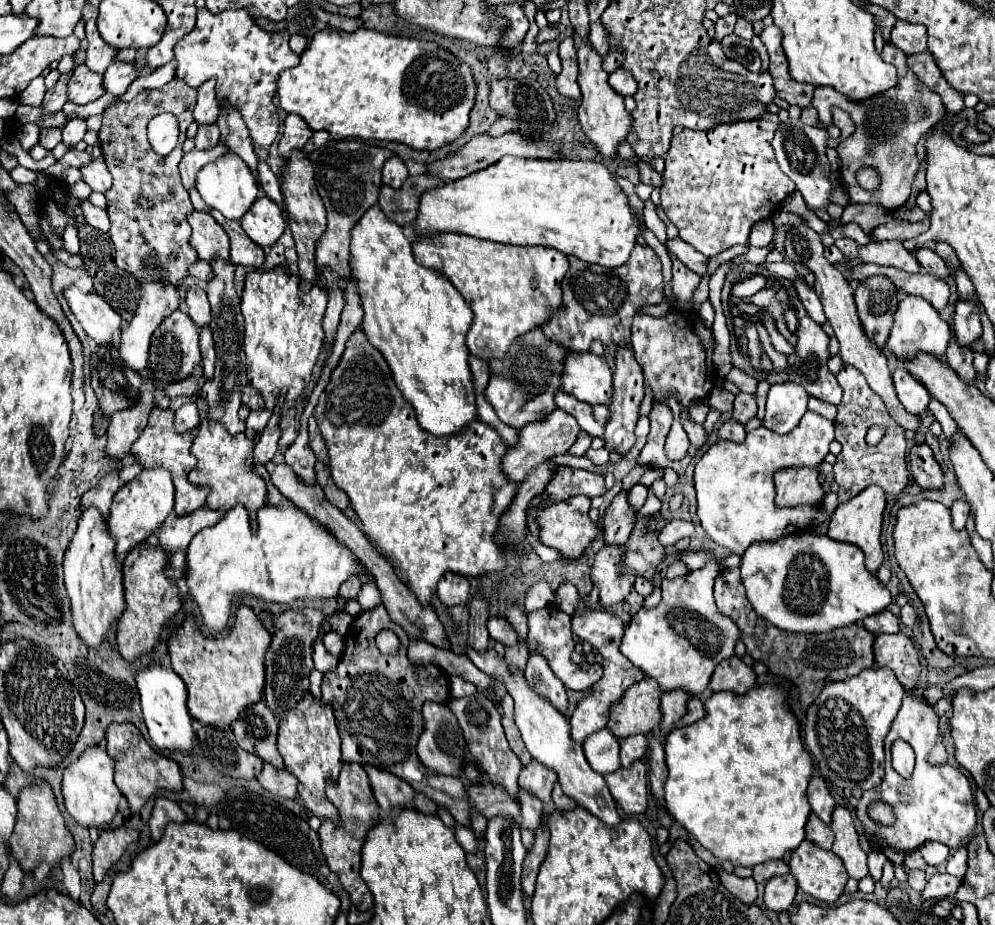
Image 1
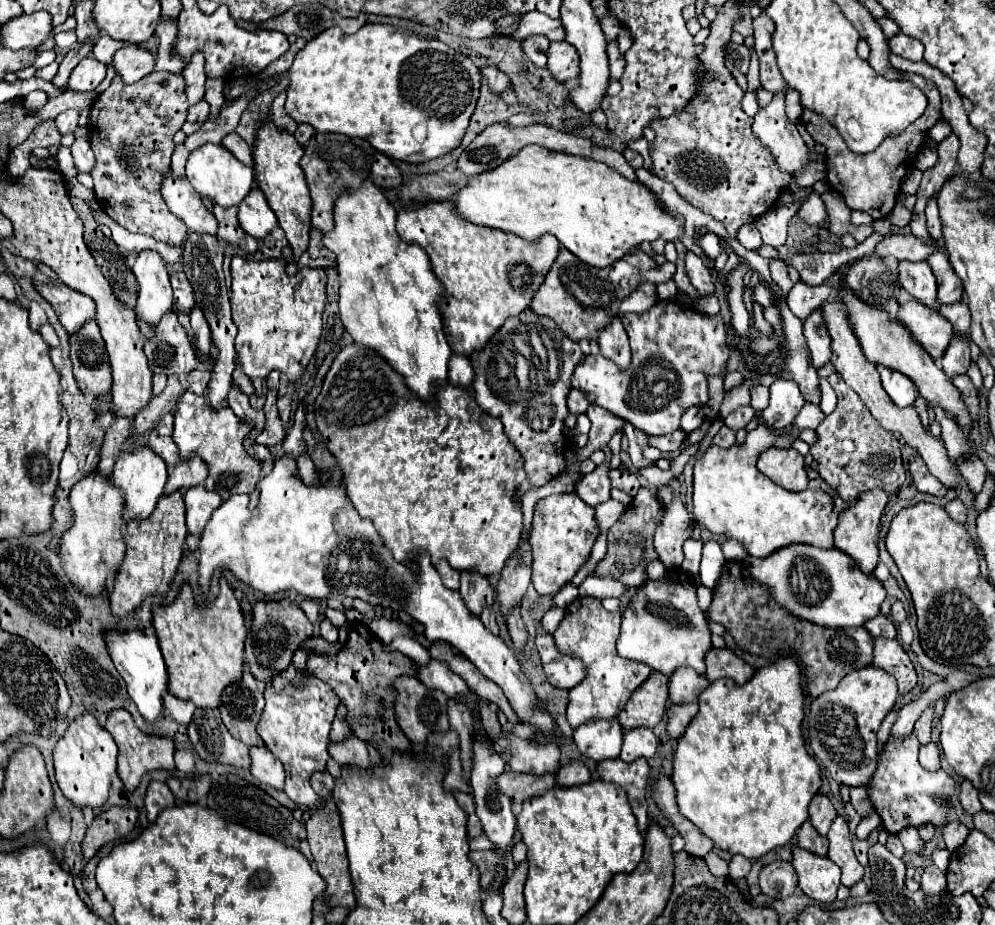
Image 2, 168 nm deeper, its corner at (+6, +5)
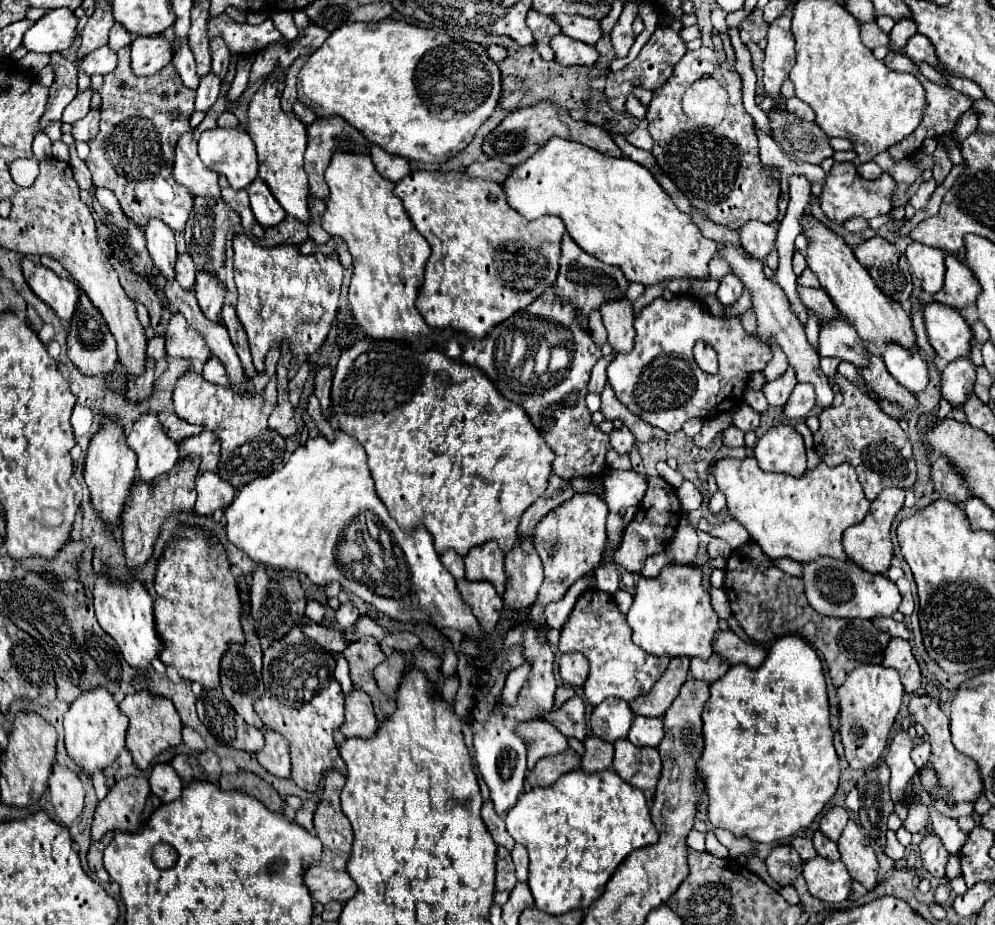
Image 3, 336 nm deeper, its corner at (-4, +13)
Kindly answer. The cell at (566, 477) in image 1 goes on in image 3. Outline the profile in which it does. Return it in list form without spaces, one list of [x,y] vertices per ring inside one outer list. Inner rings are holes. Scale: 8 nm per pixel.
[[[626,426],[614,428],[610,440],[612,440],[612,448],[614,448],[618,454],[628,454],[628,452],[632,450],[632,444],[636,442],[636,438],[632,436],[630,430],[626,430]]]

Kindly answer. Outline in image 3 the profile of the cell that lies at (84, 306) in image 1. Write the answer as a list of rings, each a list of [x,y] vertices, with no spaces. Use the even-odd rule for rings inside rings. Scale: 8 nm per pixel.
[[[30,258],[22,260],[22,274],[30,290],[48,304],[62,322],[72,318],[74,306],[78,304],[78,284],[74,280],[60,278],[50,268],[40,262],[32,262]]]

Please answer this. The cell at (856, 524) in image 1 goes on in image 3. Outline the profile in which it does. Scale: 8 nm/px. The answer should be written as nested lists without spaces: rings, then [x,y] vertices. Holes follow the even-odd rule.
[[[896,488],[882,490],[882,494],[872,502],[866,518],[860,524],[846,530],[844,550],[852,562],[856,562],[858,566],[862,566],[864,570],[868,570],[872,574],[886,574],[888,572],[892,556],[894,556],[894,548],[892,548],[892,540],[890,540],[890,528],[892,528],[894,516],[902,508],[902,502],[904,502],[904,490],[896,490]]]

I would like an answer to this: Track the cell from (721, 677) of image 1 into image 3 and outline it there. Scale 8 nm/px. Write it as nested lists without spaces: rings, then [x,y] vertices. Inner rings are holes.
[[[718,630],[714,634],[712,646],[714,646],[714,652],[726,658],[730,664],[748,664],[756,668],[766,658],[766,650],[762,646],[740,640],[732,630]]]

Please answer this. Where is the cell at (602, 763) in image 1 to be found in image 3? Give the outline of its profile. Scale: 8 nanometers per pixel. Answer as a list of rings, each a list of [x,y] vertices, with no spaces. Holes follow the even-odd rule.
[[[606,698],[600,706],[594,708],[590,724],[592,724],[594,736],[614,742],[618,738],[626,738],[632,718],[634,718],[634,714],[626,700]]]

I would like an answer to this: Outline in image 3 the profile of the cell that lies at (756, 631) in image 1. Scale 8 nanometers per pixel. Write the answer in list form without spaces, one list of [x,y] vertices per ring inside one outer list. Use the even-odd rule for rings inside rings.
[[[748,542],[732,550],[724,572],[724,592],[730,598],[734,618],[740,622],[748,638],[766,644],[774,642],[776,636],[802,636],[826,660],[834,686],[842,686],[846,674],[856,666],[882,662],[884,650],[890,642],[888,634],[882,634],[878,628],[874,628],[870,620],[842,620],[816,614],[806,600],[804,582],[776,568],[756,544]]]

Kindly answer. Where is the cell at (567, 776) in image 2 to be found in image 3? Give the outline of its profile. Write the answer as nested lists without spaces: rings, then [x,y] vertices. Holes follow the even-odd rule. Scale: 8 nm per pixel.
[[[588,736],[586,742],[586,756],[582,758],[582,770],[586,772],[598,772],[612,768],[612,744],[606,740],[600,740],[596,736]]]

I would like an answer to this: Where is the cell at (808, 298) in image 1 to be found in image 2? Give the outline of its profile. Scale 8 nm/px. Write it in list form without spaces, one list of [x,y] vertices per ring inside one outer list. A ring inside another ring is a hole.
[[[814,310],[806,320],[804,320],[804,336],[808,340],[808,348],[812,354],[812,364],[816,368],[824,366],[830,360],[830,336],[826,332],[822,314]]]

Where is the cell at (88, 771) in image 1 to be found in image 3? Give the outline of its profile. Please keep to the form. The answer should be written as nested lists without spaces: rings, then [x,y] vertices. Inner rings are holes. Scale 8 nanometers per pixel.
[[[98,686],[94,690],[88,690],[88,692],[82,692],[72,702],[68,712],[64,714],[66,750],[68,750],[70,758],[78,766],[82,766],[88,774],[92,774],[96,768],[110,766],[118,758],[120,750],[124,748],[126,730],[128,730],[126,714],[120,712],[114,696],[102,686]]]

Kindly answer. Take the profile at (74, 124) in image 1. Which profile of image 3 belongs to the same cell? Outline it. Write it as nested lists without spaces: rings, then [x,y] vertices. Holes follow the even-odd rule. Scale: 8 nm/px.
[[[88,86],[84,92],[78,92],[76,98],[66,106],[66,110],[62,114],[62,122],[74,124],[74,122],[78,122],[78,118],[84,118],[90,112],[90,98],[92,98],[92,94],[94,94],[92,86]]]

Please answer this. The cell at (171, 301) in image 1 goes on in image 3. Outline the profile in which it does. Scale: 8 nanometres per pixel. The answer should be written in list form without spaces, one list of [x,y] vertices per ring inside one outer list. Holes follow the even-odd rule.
[[[150,218],[144,226],[144,234],[154,264],[162,270],[166,278],[174,278],[174,262],[176,262],[174,232],[162,220]]]

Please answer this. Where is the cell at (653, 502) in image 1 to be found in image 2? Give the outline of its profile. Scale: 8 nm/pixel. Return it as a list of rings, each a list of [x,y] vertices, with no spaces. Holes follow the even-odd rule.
[[[570,390],[568,394],[568,410],[572,416],[580,416],[584,414],[588,408],[588,400],[584,398],[584,394],[580,394],[580,390]]]

